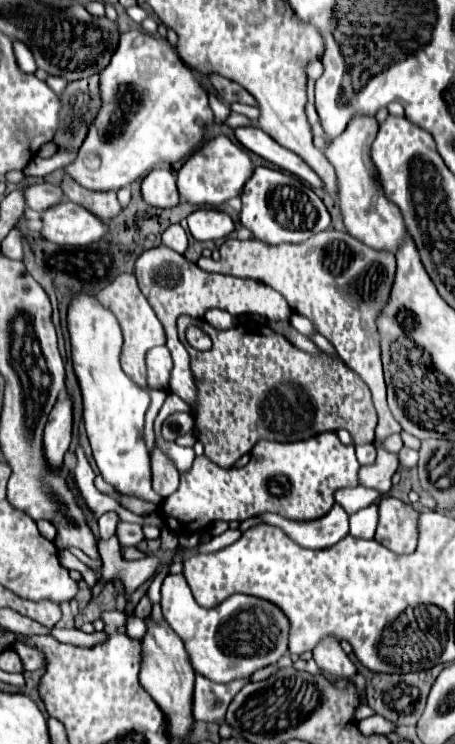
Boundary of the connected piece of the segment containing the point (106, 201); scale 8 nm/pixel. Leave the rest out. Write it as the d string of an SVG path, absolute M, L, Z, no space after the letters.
M64 174L62 190L64 190L64 196L70 202L76 202L76 204L84 206L86 210L90 210L92 214L96 214L98 218L102 218L106 222L112 220L122 210L122 206L118 206L118 198L116 198L114 190L108 190L108 192L86 190L86 188L78 186L68 174Z

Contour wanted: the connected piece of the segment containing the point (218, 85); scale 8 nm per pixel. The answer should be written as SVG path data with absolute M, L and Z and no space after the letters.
M208 74L208 80L210 80L210 84L216 88L216 92L218 92L218 96L224 100L224 102L228 102L228 104L232 104L232 102L242 102L242 104L256 104L254 102L254 98L240 86L240 84L236 84L234 80L230 80L230 78L226 78L226 76L220 76L220 74Z

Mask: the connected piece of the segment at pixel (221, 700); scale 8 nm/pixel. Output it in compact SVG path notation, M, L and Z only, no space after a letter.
M196 674L194 685L194 720L204 720L204 722L218 722L224 718L226 708L230 700L240 692L240 688L248 682L244 680L234 680L228 684L218 684L208 680L202 674Z

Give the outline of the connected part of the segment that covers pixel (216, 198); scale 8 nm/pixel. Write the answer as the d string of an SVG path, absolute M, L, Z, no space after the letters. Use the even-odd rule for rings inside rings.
M216 136L210 142L206 142L196 154L186 158L184 166L178 172L178 192L180 200L186 200L190 204L212 204L220 206L228 202L230 198L236 198L242 194L242 188L246 180L250 180L254 172L254 164L250 160L250 154L234 144L226 136Z

